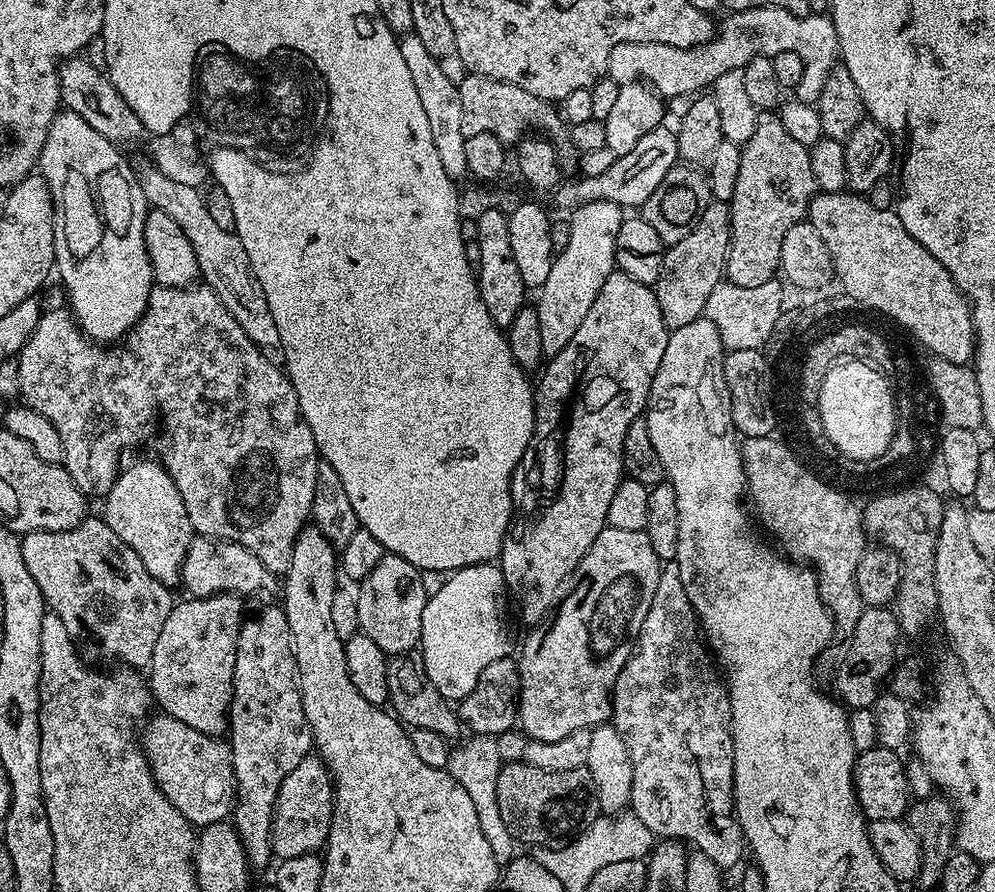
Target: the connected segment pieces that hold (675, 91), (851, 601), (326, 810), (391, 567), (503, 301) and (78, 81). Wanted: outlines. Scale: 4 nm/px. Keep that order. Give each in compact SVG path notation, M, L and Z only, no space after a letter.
M741 8L728 14L724 21L719 21L718 31L710 42L699 44L697 48L679 48L678 46L666 46L662 42L622 42L610 50L610 62L608 63L607 79L615 84L635 84L643 82L659 92L661 97L688 96L703 93L711 89L714 81L722 78L735 68L744 69L754 58L759 56L777 56L779 52L797 54L804 64L800 85L804 88L794 90L795 99L801 96L815 96L816 99L822 94L829 70L837 65L839 59L840 39L837 30L829 15L815 14L810 12L807 16L790 14L790 10L781 8Z
M749 436L743 441L740 456L744 459L744 482L751 511L762 528L764 523L763 531L769 537L780 539L779 547L793 561L803 562L815 572L820 596L832 614L835 631L847 638L854 634L854 626L858 626L858 618L866 607L852 578L854 560L860 556L860 521L852 504L803 473L799 469L800 456L776 439Z
M310 754L294 766L290 774L282 782L278 790L276 799L276 815L272 821L272 846L274 856L277 861L298 858L307 852L319 853L328 843L330 826L332 825L332 802L334 799L334 789L332 787L332 775L328 772L328 767L319 755Z
M385 554L355 589L360 632L373 640L389 658L413 651L419 645L422 610L426 610L428 601L420 573L420 569L406 562L406 558Z
M491 206L476 220L476 240L480 243L480 268L478 264L478 283L480 297L486 302L486 311L490 318L501 328L506 330L514 318L518 318L518 310L526 307L524 292L526 285L522 282L520 268L514 262L514 246L508 225L509 217Z
M84 54L69 56L59 67L60 98L63 107L67 111L78 114L78 118L90 122L90 126L94 126L94 130L98 130L98 134L102 134L102 138L106 138L111 144L125 146L124 144L136 144L140 139L145 139L146 133L138 114L134 114L134 110L130 110L130 106L126 106L126 98L122 98L122 94L118 94L118 90L114 90L114 86L109 82L107 75L99 67L96 69L86 57L87 55Z

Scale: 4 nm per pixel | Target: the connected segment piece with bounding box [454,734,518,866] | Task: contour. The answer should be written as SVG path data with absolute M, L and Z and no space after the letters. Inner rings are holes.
M491 736L467 737L469 740L460 748L460 753L454 756L454 775L456 780L470 794L474 802L474 810L478 810L478 826L482 834L486 834L486 842L490 842L490 850L494 850L497 865L503 866L510 860L517 859L517 840L512 837L510 830L506 830L506 822L502 822L502 813L498 810L498 774L502 767L498 746Z

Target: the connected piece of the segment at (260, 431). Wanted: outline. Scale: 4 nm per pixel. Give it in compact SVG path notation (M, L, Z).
M197 282L186 288L168 288L165 286L153 287L146 310L142 318L133 328L128 331L126 337L128 343L128 356L111 356L107 347L93 342L84 335L76 317L72 315L67 307L61 306L53 312L45 311L41 315L38 326L30 334L24 348L18 353L18 378L20 379L20 396L23 403L29 408L38 410L42 418L50 418L54 430L58 430L62 438L62 450L64 458L63 468L69 472L69 478L77 484L78 490L84 492L88 498L103 498L108 495L114 486L117 476L122 471L120 455L127 448L140 444L152 432L156 424L156 415L164 423L164 456L162 463L164 469L174 478L174 486L178 486L178 494L182 494L182 502L186 502L186 514L190 518L190 526L196 536L213 536L219 540L229 540L235 544L246 546L266 566L266 570L283 574L290 566L290 554L294 550L294 542L298 538L301 528L309 523L312 514L312 503L314 502L314 482L318 474L318 466L321 459L316 451L314 434L310 434L310 426L302 418L298 406L298 394L294 386L289 382L287 375L279 363L273 362L261 352L260 348L234 322L230 310L222 306L222 302L214 294L214 290Z

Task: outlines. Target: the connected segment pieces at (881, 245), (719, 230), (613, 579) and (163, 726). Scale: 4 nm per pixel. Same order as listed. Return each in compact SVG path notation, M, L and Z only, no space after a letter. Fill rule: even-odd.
M851 190L842 192L817 191L812 198L812 204L808 208L806 220L814 226L822 242L826 244L826 250L832 255L832 267L835 279L839 286L846 286L856 299L882 308L885 312L891 312L896 319L903 320L909 328L915 328L915 332L924 340L925 344L932 345L936 351L944 353L957 362L964 360L968 352L976 347L976 331L972 325L972 306L968 297L958 290L954 278L902 226L902 218L892 208L878 210L878 206L870 206L870 202L860 194Z
M713 200L692 229L678 242L674 242L664 253L661 272L654 291L658 298L658 310L662 310L662 322L669 330L690 326L690 322L701 319L704 307L714 288L725 279L724 267L728 261L730 246L730 214L728 204Z
M605 526L594 538L594 546L582 558L582 562L577 566L575 575L580 576L580 581L576 584L576 589L568 597L559 601L554 615L551 617L552 625L543 632L543 627L536 626L524 640L524 645L520 648L518 663L520 665L520 702L518 705L518 727L528 736L529 740L538 742L558 742L561 738L566 738L566 734L574 734L574 730L589 730L598 724L609 723L612 719L612 691L618 682L618 674L626 666L626 662L631 658L636 647L636 640L642 630L642 622L646 622L646 614L650 614L650 606L654 602L654 590L658 590L658 582L662 571L662 562L658 554L654 554L654 546L650 546L650 538L647 531L635 532L634 530L614 530Z
M154 716L147 721L148 733L142 736L142 747L162 794L166 794L168 801L193 826L228 820L236 803L231 743L227 739L194 730L194 726L186 726L186 722L178 722L178 718L173 716Z

